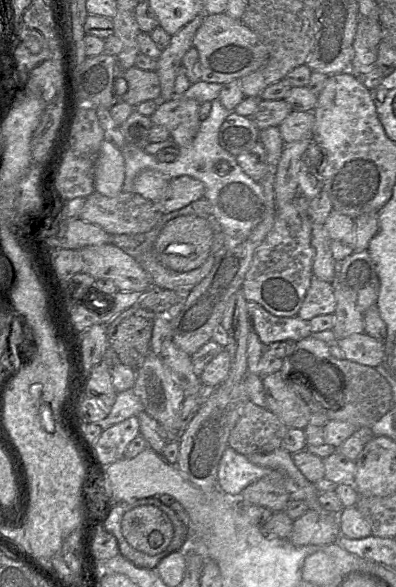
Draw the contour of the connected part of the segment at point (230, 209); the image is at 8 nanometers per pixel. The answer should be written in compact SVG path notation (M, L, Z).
M199 80L196 83L191 84L190 87L183 93L183 95L178 95L178 96L184 96L184 97L187 97L187 98L190 98L190 99L194 99L199 103L202 103L202 102L205 102L205 101L210 101L211 104L212 104L212 107L211 107L210 113L207 116L207 118L201 121L198 132L195 135L191 145L190 146L179 147L179 154L174 161L172 161L172 162L161 162L154 155L151 155L151 154L147 153L146 151L144 151L143 148L140 148L140 147L138 147L138 146L136 146L135 144L132 144L132 143L126 143L122 148L120 148L120 150L122 152L122 155L124 157L124 163L125 163L125 179L124 179L124 184L123 184L122 191L133 192L133 182L134 182L135 177L137 176L137 174L139 172L141 172L143 170L146 170L146 169L157 170L157 171L161 172L162 174L164 174L168 178L168 180L179 177L179 176L182 176L182 175L188 175L188 176L191 176L195 179L200 180L205 185L204 197L206 199L208 199L213 206L214 215L215 215L216 219L218 220L219 224L221 225L221 228L222 228L222 230L225 234L225 237L227 239L228 248L229 248L230 246L236 246L236 245L240 244L241 242L243 242L249 236L249 234L254 229L254 227L260 222L260 220L262 218L263 210L264 210L264 192L263 192L263 189L262 189L262 186L260 185L260 183L256 182L252 178L250 178L242 170L242 168L238 165L238 163L236 161L236 157L234 155L232 155L231 153L229 153L228 151L226 151L224 148L222 148L221 145L219 144L219 129L220 129L220 126L223 123L223 121L225 120L225 118L231 113L231 111L227 110L222 105L222 103L220 102L220 100L218 98L221 87L222 87L222 84L219 84L219 83L208 83L208 82L204 82L204 81Z

